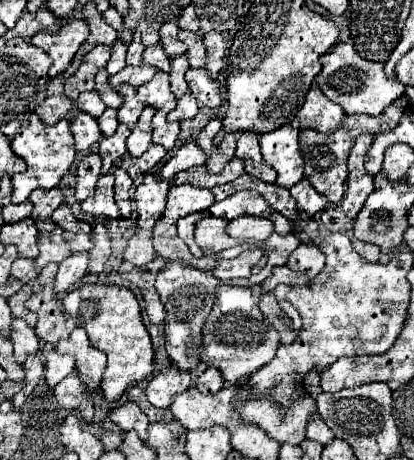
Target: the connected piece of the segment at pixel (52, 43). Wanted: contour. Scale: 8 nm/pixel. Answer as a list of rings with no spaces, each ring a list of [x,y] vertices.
[[[74,20],[74,22],[66,24],[66,26],[62,26],[58,30],[58,34],[36,34],[36,36],[30,38],[30,42],[34,46],[42,48],[52,58],[54,64],[52,64],[48,76],[54,78],[54,76],[58,76],[60,72],[64,72],[70,66],[74,54],[78,52],[78,48],[86,40],[86,36],[88,36],[86,22]]]

